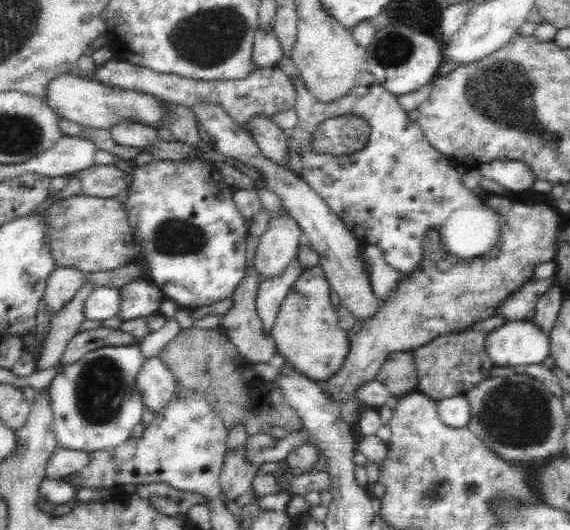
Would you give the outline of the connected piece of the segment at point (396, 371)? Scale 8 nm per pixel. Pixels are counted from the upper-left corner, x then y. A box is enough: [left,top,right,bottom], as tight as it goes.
[375,351,418,397]

